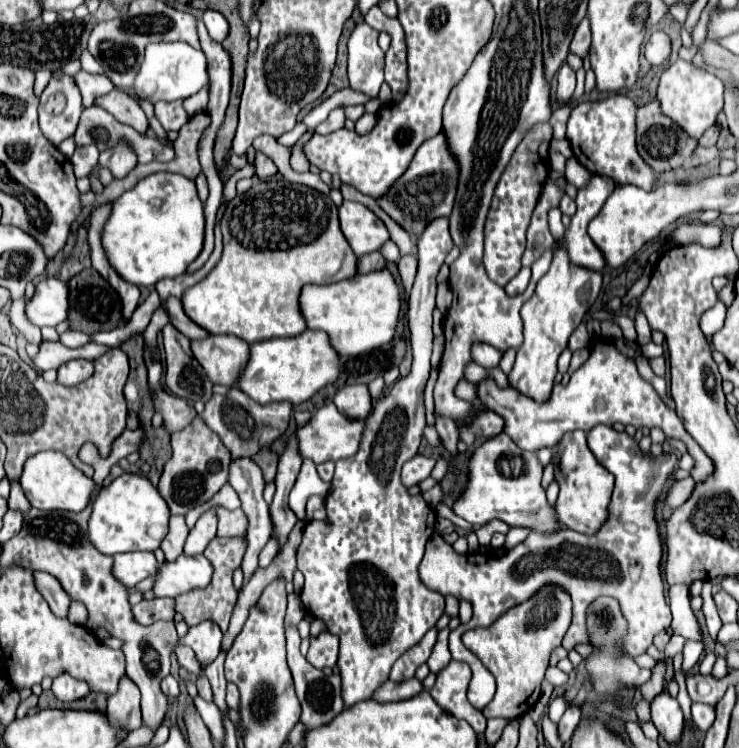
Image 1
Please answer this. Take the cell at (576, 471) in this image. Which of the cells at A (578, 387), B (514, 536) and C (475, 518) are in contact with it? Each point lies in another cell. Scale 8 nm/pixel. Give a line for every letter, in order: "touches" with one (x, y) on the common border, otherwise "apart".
A: touches (569, 431)
B: apart
C: touches (556, 516)

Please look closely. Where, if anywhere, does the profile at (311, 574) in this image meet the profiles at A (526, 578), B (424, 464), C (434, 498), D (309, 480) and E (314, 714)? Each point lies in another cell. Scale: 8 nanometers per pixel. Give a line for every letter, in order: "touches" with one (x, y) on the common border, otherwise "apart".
A: touches (419, 573)
B: touches (401, 469)
C: touches (426, 501)
D: touches (331, 489)
E: touches (343, 701)

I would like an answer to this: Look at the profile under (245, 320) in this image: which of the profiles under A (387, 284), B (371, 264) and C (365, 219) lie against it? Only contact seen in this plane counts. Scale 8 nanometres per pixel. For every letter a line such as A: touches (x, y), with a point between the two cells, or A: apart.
A: touches (316, 283)
B: touches (355, 266)
C: touches (344, 236)

